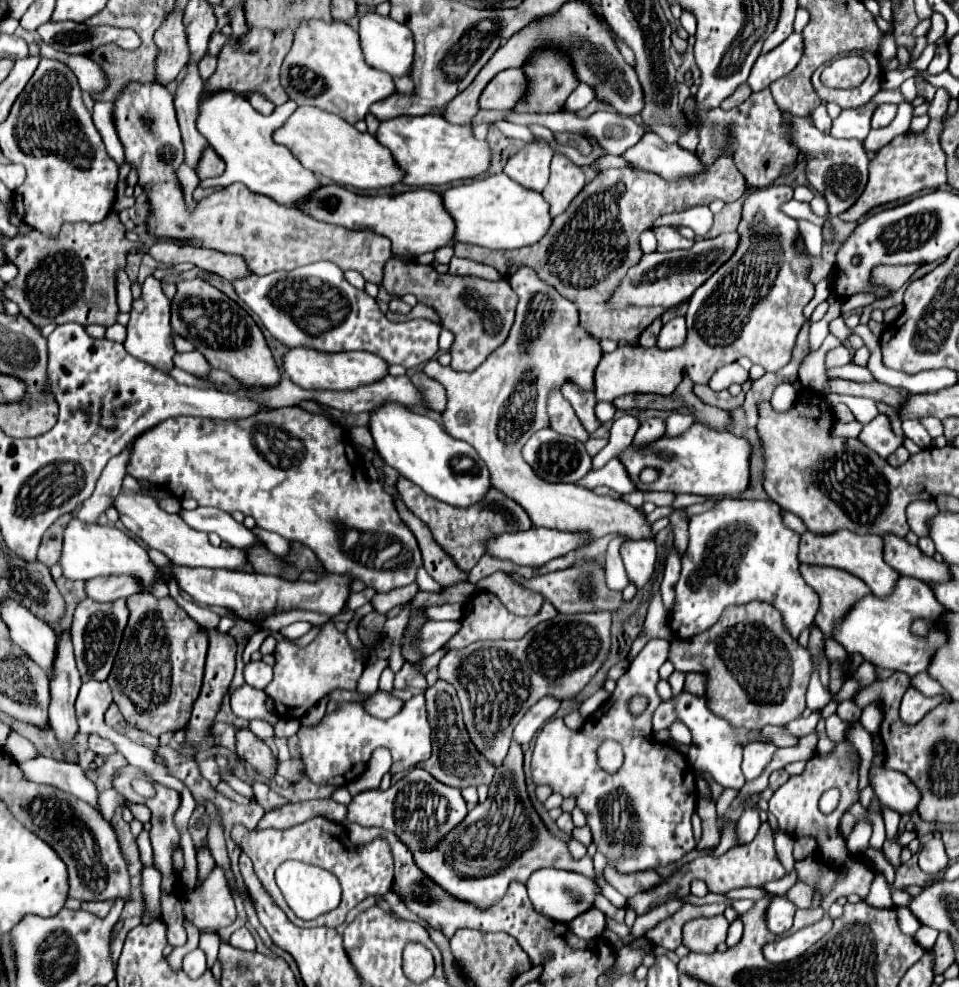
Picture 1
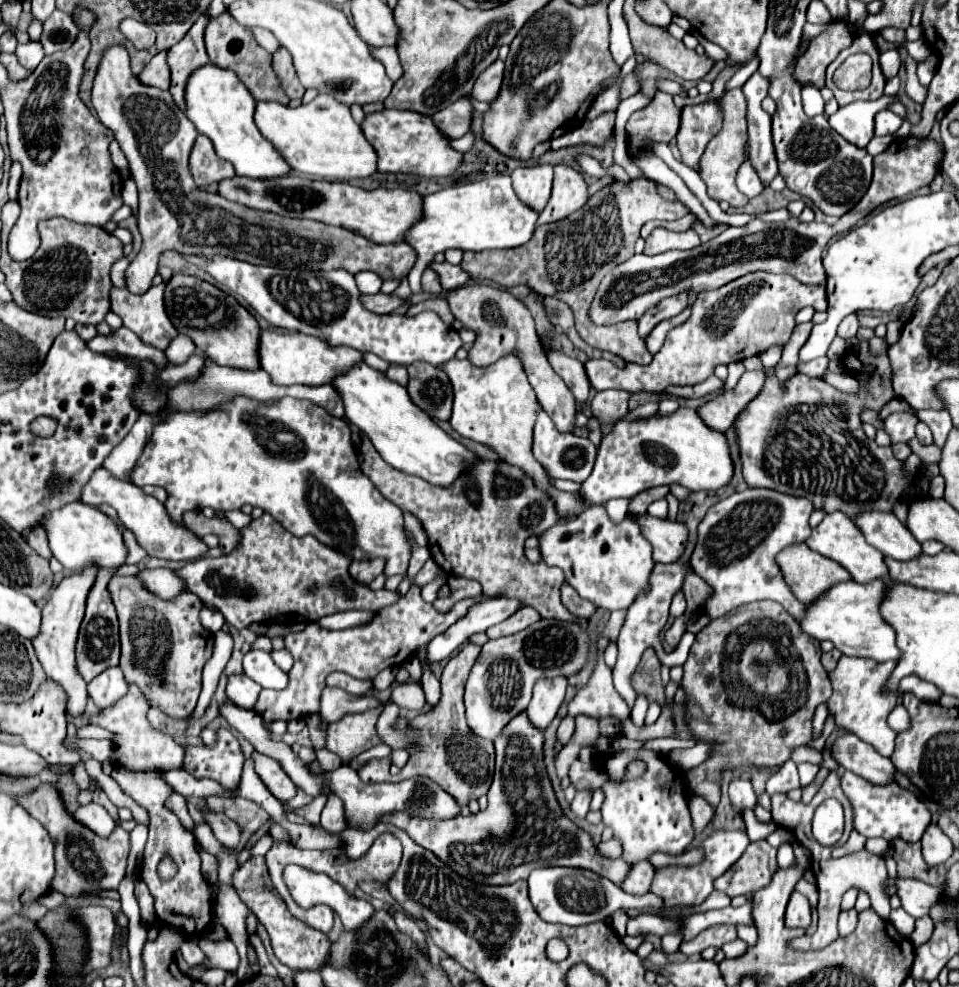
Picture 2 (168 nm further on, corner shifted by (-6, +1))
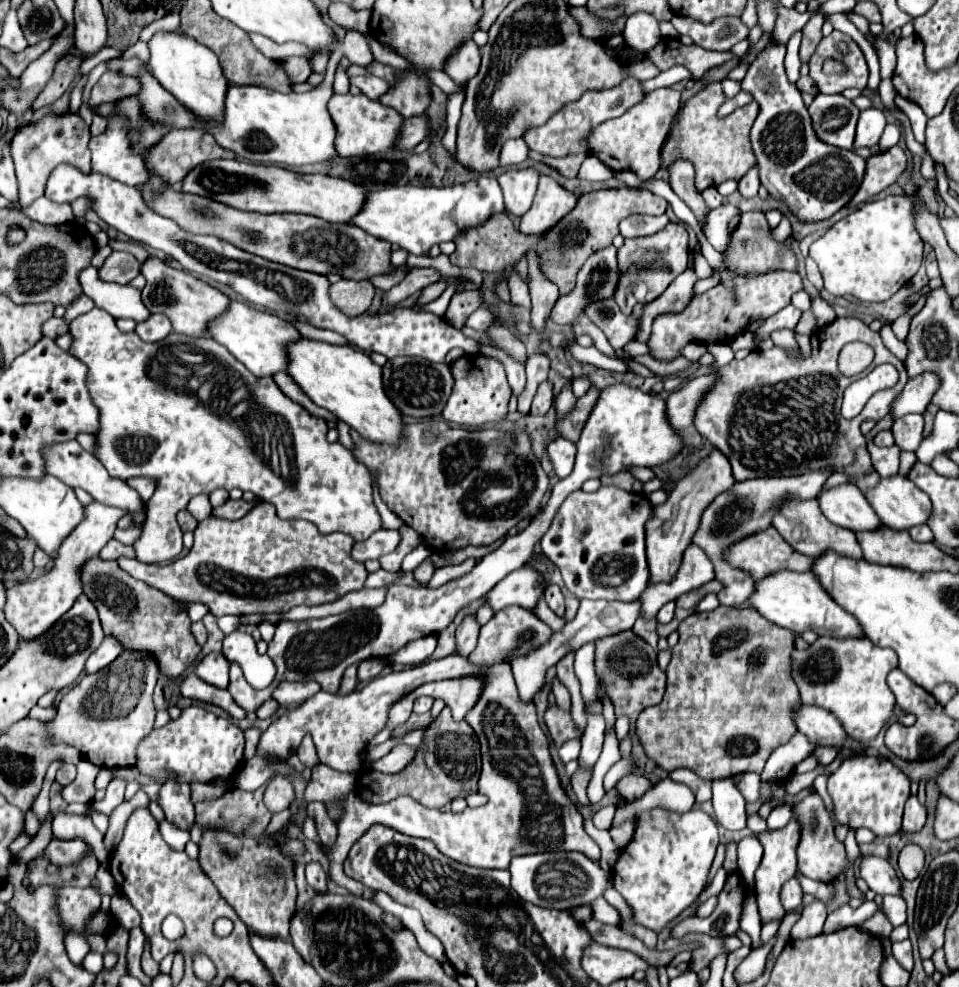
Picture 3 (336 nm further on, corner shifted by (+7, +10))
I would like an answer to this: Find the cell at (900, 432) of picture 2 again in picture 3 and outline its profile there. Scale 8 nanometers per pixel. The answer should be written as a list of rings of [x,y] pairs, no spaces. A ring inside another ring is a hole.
[[[922,374],[920,378],[908,380],[904,390],[894,398],[894,402],[890,406],[892,420],[898,420],[910,412],[922,414],[930,402],[930,398],[932,398],[934,388],[936,388],[936,376],[934,374]]]

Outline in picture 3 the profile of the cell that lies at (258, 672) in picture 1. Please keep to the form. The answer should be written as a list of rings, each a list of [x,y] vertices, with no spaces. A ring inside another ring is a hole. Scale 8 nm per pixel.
[[[236,630],[224,638],[222,654],[230,662],[236,662],[242,668],[244,678],[258,690],[268,688],[276,678],[274,662],[268,654],[258,654],[254,638],[242,630]]]

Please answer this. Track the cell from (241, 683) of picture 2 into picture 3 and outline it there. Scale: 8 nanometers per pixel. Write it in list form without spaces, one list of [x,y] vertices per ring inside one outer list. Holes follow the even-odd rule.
[[[212,652],[196,666],[196,676],[216,688],[226,690],[230,684],[230,662],[222,654]]]

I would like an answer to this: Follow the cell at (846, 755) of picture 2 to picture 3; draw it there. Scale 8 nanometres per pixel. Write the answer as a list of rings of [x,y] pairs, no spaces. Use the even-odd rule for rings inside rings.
[[[800,706],[796,710],[796,726],[812,744],[820,744],[826,748],[842,748],[848,740],[844,726],[838,718],[818,706]]]

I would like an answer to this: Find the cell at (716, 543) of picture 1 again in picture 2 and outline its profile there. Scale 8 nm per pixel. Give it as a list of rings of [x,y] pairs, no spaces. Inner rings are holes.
[[[751,487],[715,503],[699,525],[697,547],[691,555],[695,573],[715,589],[705,603],[705,615],[717,619],[739,605],[769,599],[781,603],[795,619],[801,619],[805,605],[793,597],[781,579],[775,553],[791,543],[803,543],[811,535],[809,517],[813,511],[813,503],[805,497]]]

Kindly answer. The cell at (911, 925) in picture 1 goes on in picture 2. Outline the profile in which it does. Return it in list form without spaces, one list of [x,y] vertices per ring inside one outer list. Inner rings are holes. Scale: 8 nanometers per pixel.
[[[901,907],[895,909],[895,911],[891,911],[889,921],[891,921],[893,927],[897,927],[897,931],[899,931],[901,935],[905,935],[905,937],[907,937],[907,935],[913,931],[913,927],[915,927],[915,919],[913,919],[909,913],[905,913]]]

